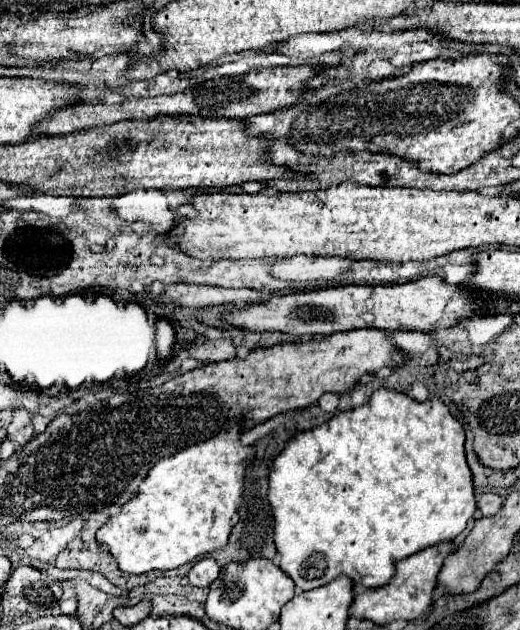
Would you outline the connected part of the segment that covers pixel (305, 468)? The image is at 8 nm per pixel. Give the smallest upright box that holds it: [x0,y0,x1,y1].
[269,389,477,591]

